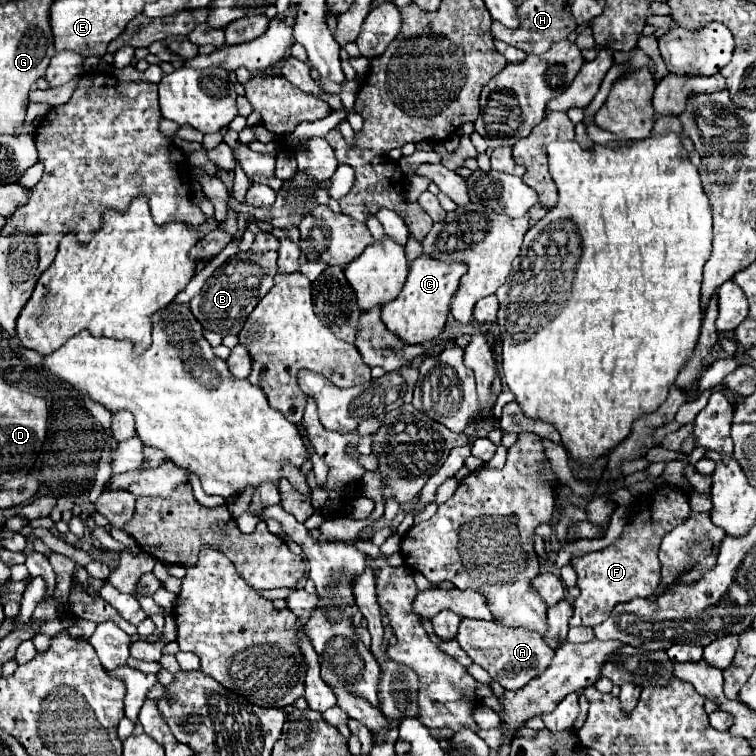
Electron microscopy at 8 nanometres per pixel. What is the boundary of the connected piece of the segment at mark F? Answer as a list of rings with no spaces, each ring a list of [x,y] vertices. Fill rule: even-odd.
[[[658,488],[648,500],[648,508],[642,508],[646,514],[638,514],[632,526],[626,524],[622,536],[612,546],[582,558],[572,558],[582,594],[574,600],[574,616],[570,618],[570,626],[598,626],[610,616],[610,610],[616,604],[630,602],[634,598],[650,598],[656,594],[660,582],[660,542],[674,526],[690,518],[692,512],[688,496],[672,488]]]

